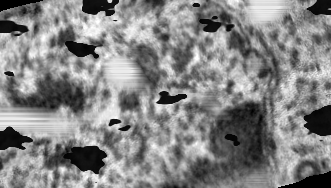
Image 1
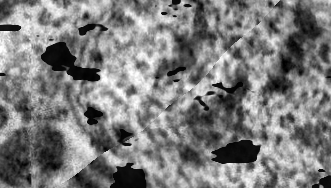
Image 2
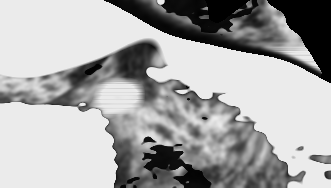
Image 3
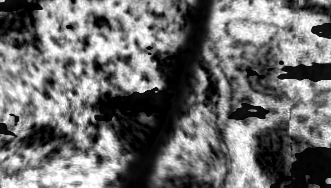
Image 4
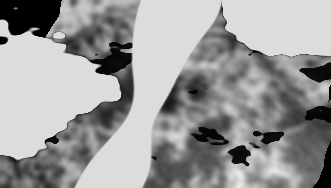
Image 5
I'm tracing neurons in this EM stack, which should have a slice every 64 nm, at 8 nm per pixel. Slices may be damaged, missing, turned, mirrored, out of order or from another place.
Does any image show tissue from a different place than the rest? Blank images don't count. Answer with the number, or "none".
none

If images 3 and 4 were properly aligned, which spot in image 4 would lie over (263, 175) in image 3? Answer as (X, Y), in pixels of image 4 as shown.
(245, 52)

